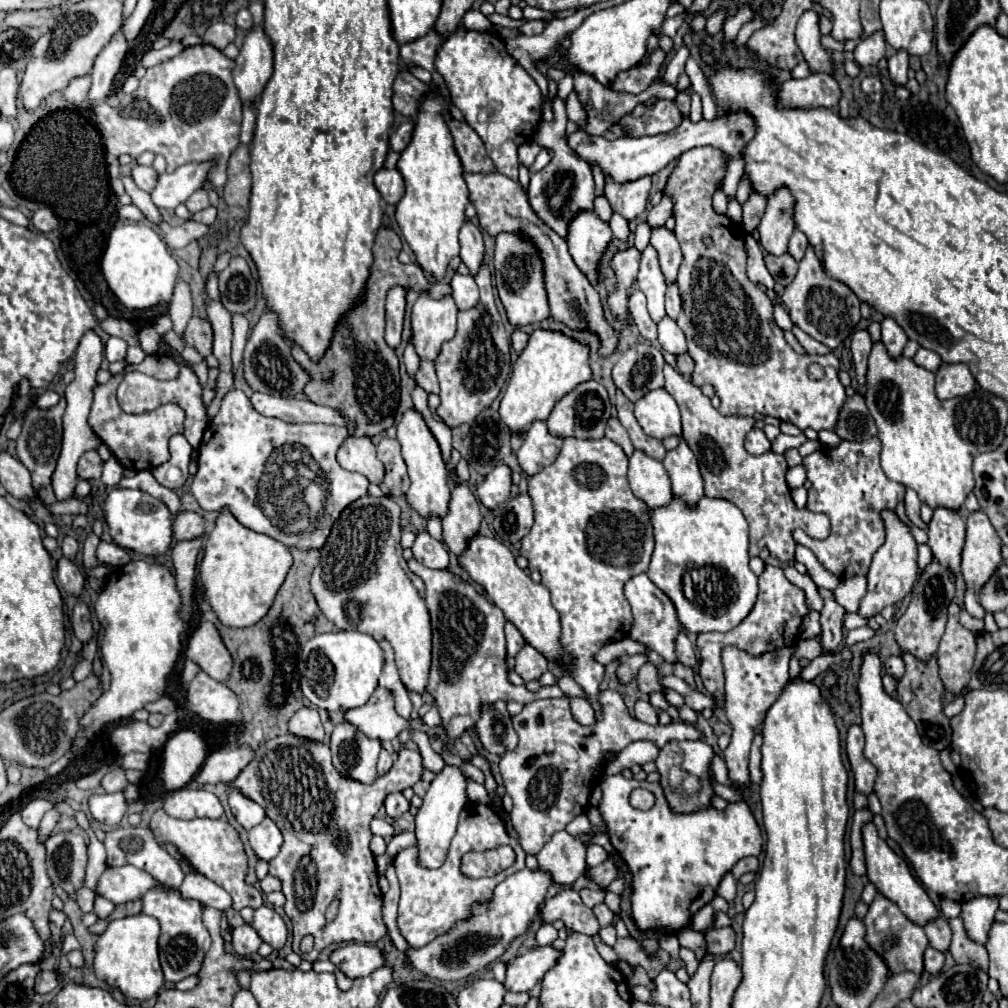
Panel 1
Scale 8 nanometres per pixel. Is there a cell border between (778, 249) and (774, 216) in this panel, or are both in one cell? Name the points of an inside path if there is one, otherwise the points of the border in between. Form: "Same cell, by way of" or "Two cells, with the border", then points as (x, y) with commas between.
Same cell, by way of (774, 245)

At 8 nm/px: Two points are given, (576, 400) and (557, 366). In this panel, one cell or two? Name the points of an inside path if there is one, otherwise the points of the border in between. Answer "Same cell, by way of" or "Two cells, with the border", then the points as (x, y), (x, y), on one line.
Two cells, with the border (546, 421), (548, 421), (554, 406), (565, 395), (568, 395), (568, 392), (574, 390), (578, 384), (583, 384), (592, 379)

